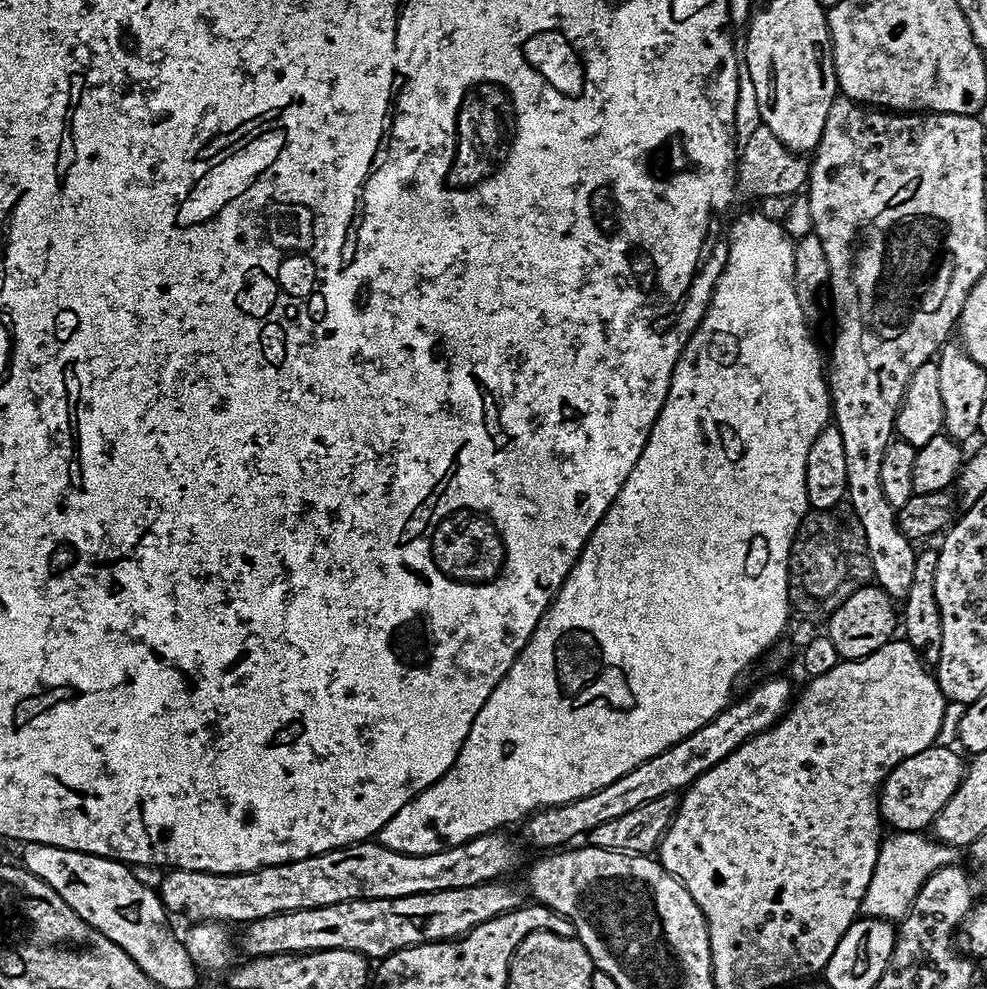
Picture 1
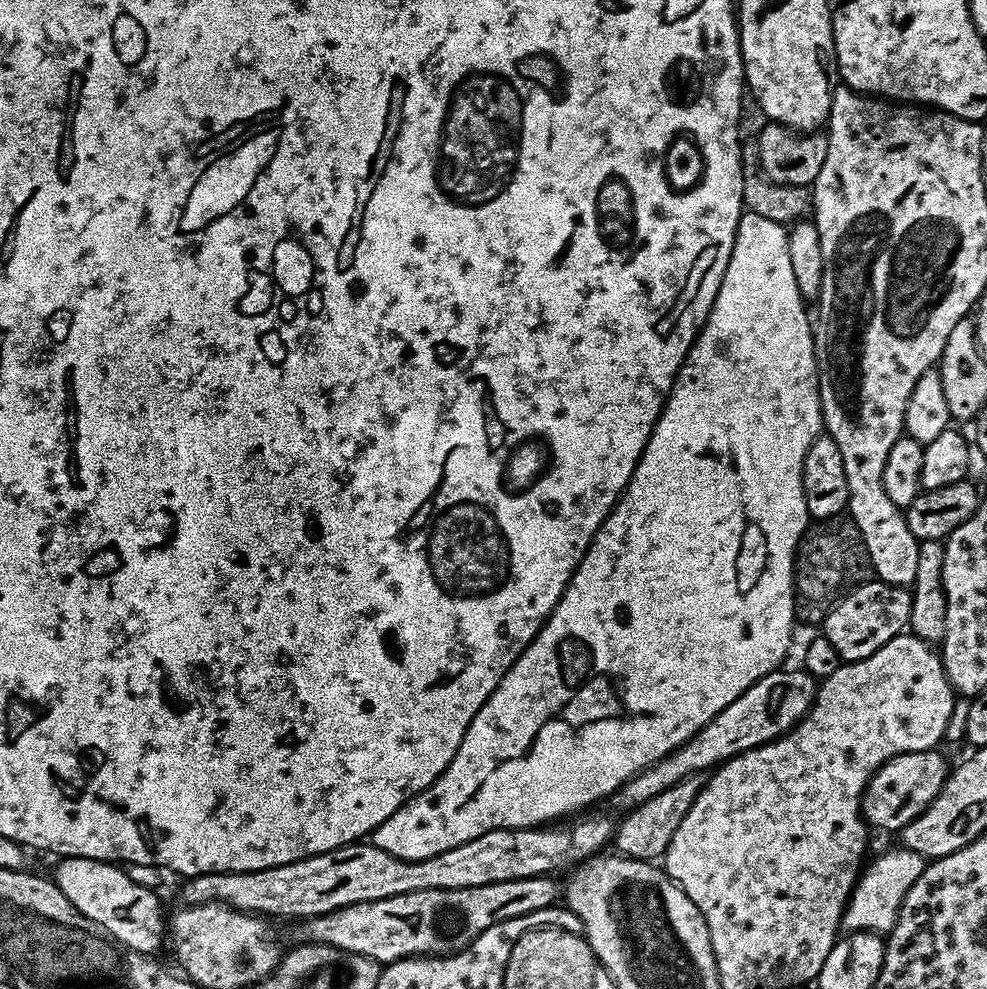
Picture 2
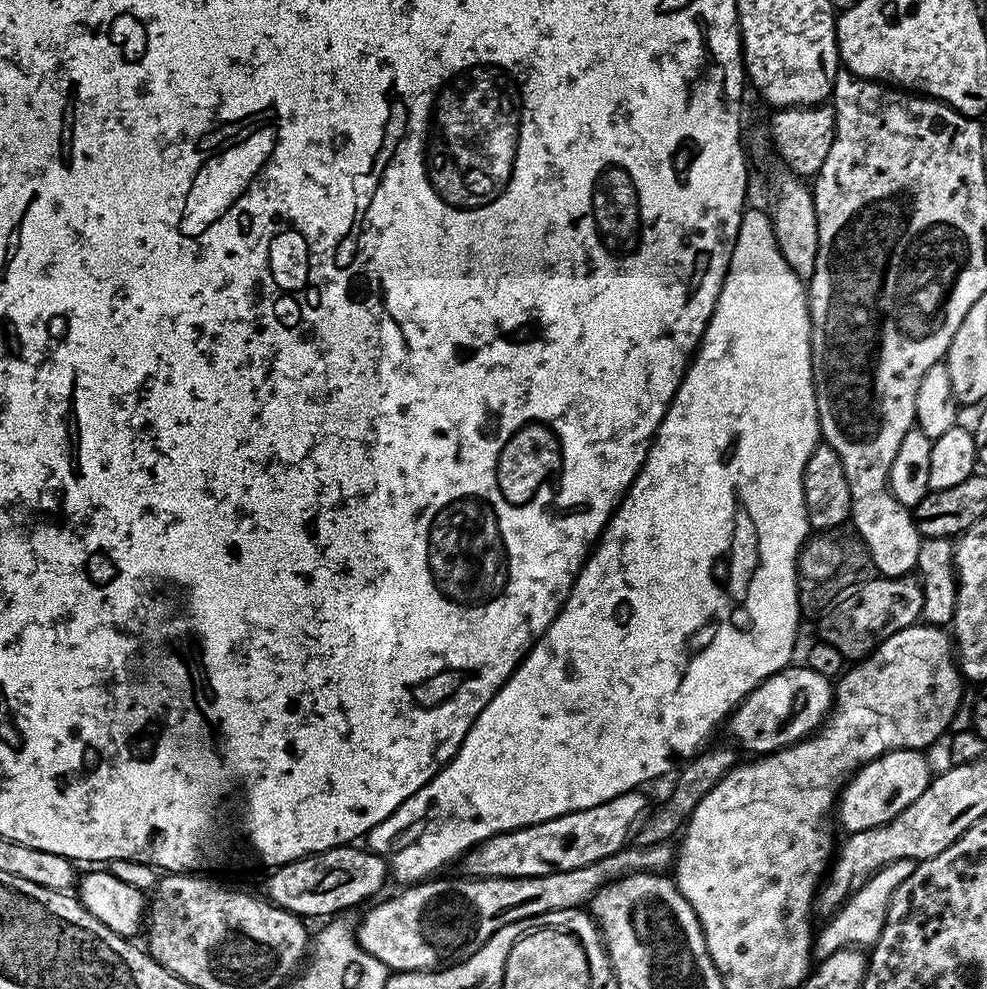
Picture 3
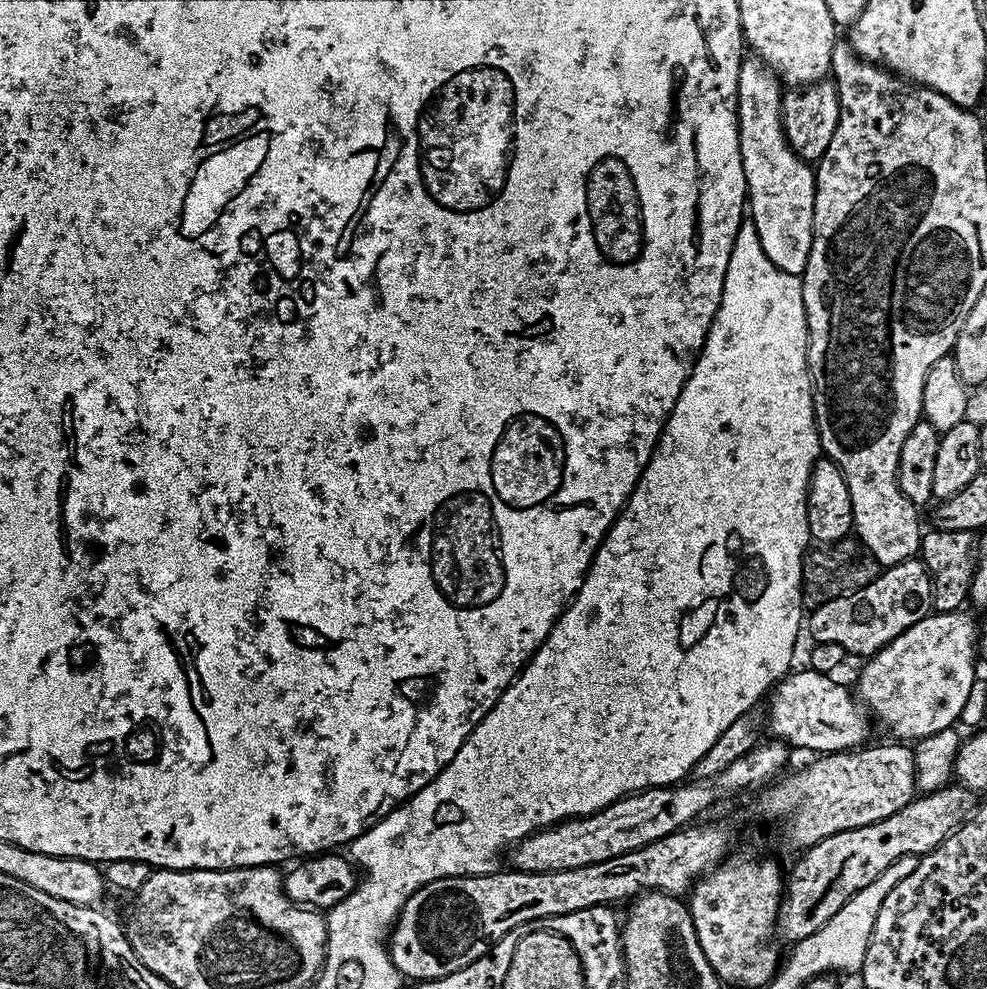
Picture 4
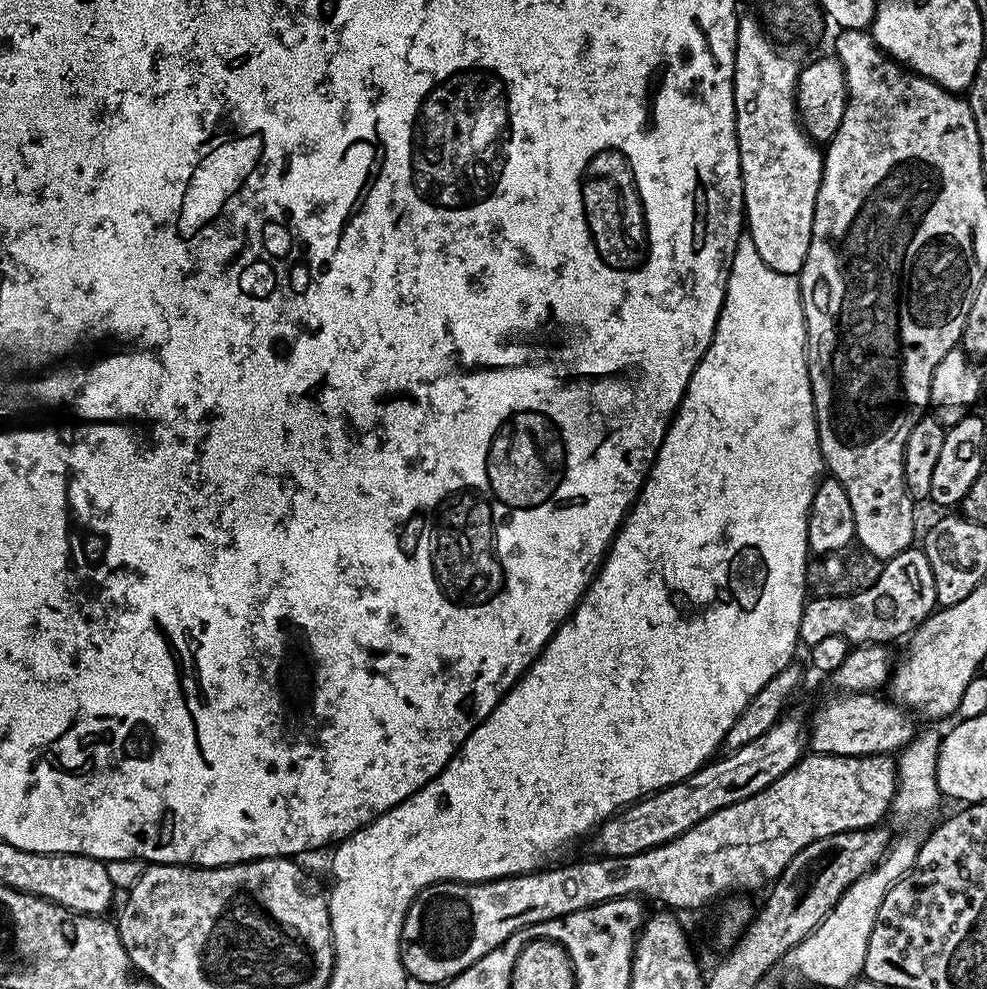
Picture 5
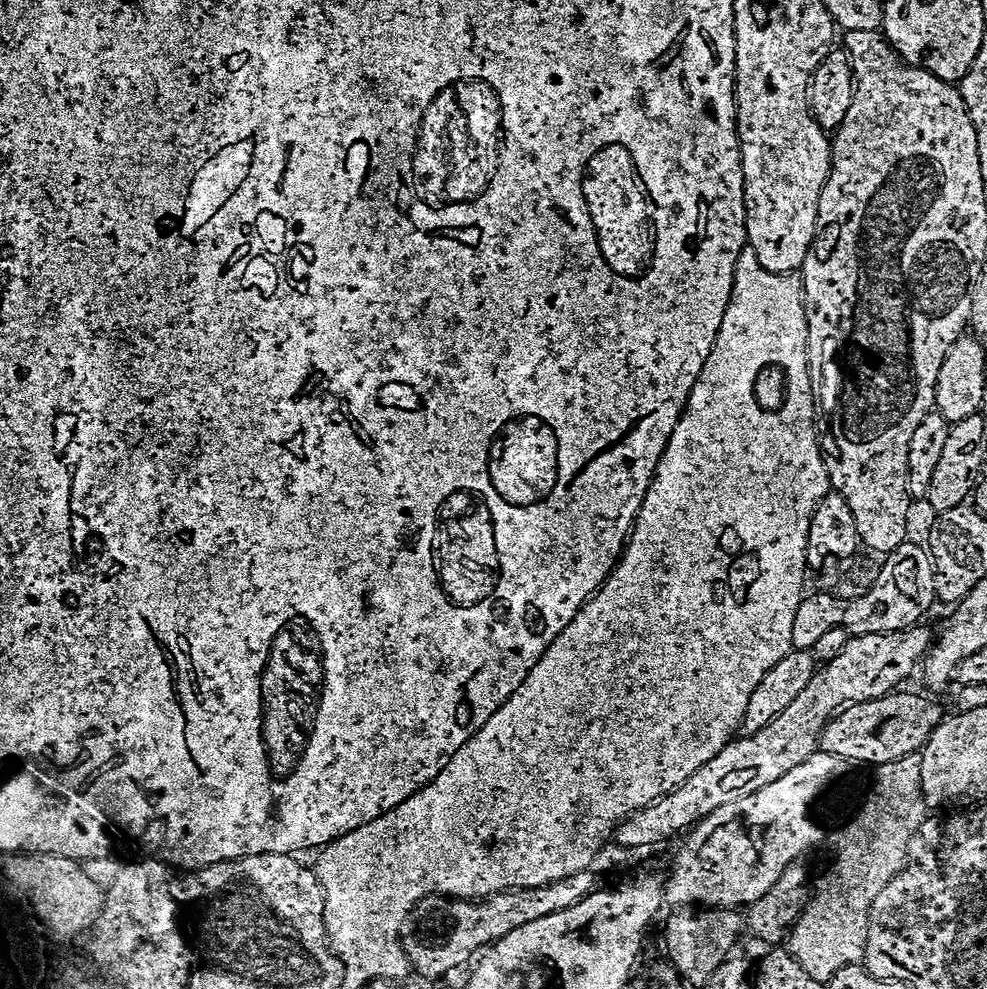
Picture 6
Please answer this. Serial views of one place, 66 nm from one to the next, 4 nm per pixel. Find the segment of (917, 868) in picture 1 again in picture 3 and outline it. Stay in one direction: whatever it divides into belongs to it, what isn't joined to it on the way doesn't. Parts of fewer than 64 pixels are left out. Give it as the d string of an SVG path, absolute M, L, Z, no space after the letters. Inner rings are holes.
M900 859L887 867L884 867L878 874L874 875L859 888L856 893L848 898L837 909L837 912L825 924L821 934L815 937L814 954L817 959L824 959L840 948L855 947L866 948L876 943L880 937L881 930L888 916L888 904L893 890L905 881L913 873L915 861Z

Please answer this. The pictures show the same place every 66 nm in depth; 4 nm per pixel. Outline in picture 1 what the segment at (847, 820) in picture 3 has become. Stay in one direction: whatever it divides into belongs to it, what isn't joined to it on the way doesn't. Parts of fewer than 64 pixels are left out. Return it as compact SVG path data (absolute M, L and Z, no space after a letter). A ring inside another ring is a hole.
M933 746L922 750L902 762L898 762L898 766L894 766L888 771L888 775L885 776L883 784L880 785L878 811L881 821L887 827L889 824L889 829L895 830L896 832L920 832L921 830L927 829L942 810L942 806L956 793L960 781L966 774L965 761L960 761L961 753L959 751L956 751L957 753L951 752L948 748L940 747Z

